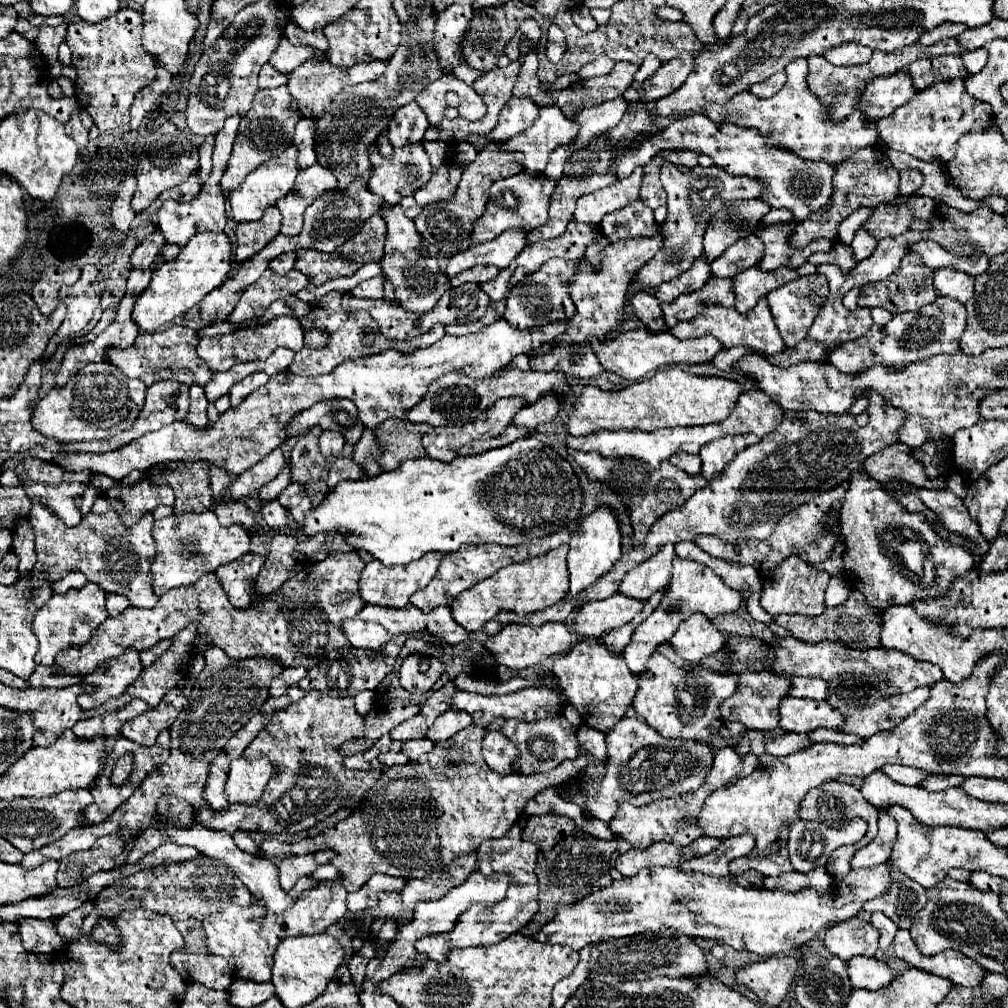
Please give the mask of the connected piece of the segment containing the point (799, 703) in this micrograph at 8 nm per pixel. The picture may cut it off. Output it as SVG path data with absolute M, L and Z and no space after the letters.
M784 697L780 701L780 729L786 733L810 733L818 727L842 725L842 713L824 701Z

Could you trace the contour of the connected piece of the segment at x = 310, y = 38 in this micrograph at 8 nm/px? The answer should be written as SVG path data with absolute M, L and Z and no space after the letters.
M289 23L284 34L292 45L314 45L316 49L320 49L324 53L328 51L328 43L326 43L326 37L322 31L307 32L297 24Z

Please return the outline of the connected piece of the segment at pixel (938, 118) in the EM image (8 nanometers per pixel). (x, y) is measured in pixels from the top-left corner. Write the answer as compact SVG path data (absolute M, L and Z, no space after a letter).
M952 79L946 83L930 85L926 91L916 93L906 105L898 107L890 117L878 119L876 127L880 139L896 151L904 151L914 155L926 163L948 163L954 159L956 143L962 135L978 131L982 133L984 125L990 123L992 109L982 101L974 101L966 89L962 79Z

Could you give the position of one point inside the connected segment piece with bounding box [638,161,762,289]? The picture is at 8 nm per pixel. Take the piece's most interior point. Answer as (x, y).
(692, 200)

